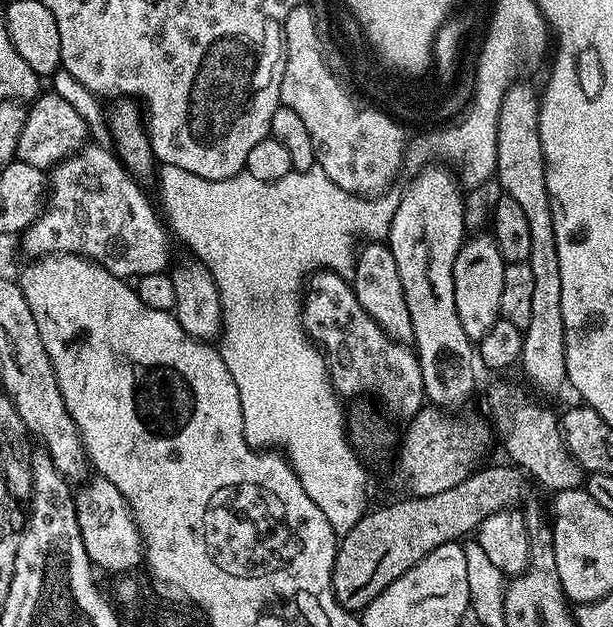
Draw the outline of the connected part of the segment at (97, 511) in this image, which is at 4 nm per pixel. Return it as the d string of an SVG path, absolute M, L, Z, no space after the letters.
M90 477L77 488L74 504L76 505L76 521L80 521L80 537L84 541L84 549L88 553L90 562L101 572L118 571L117 573L134 573L137 567L144 563L144 548L142 546L142 534L138 532L138 525L134 520L134 514L130 512L128 501L112 481L101 477Z

